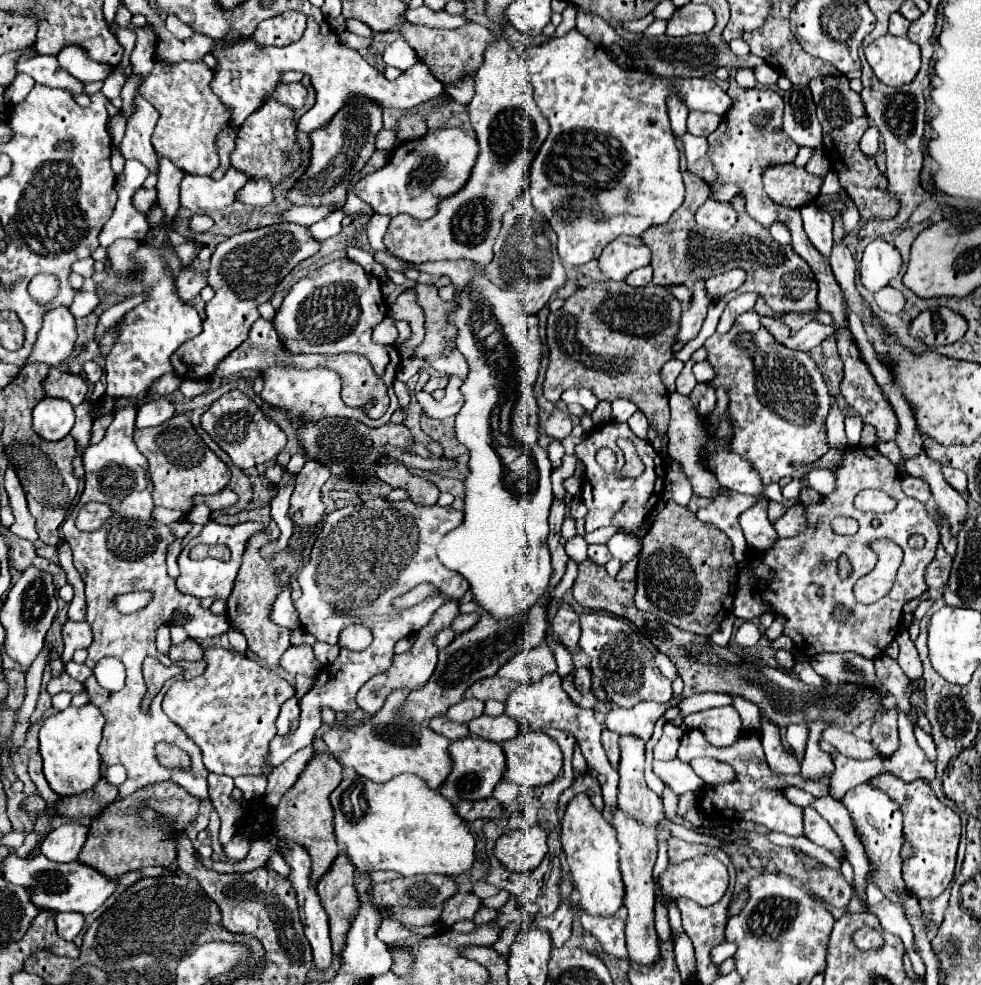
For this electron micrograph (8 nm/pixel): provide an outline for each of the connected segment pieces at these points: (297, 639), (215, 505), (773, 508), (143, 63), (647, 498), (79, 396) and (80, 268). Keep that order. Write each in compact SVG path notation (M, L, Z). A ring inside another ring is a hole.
M298 627L298 629L294 629L292 635L290 635L290 643L292 643L292 645L314 645L314 643L316 643L316 637L310 635L308 631L304 631L302 627Z
M226 487L226 489L222 489L222 491L220 491L220 493L216 493L216 495L208 495L208 497L194 497L194 501L196 501L196 503L206 501L206 503L210 505L210 509L212 509L212 511L218 511L218 509L224 509L224 507L228 507L228 505L234 505L234 503L236 503L236 493L234 493L234 491L230 491L230 489Z
M770 501L770 503L768 503L768 519L770 519L772 523L776 523L786 511L788 511L788 507L782 505L782 503L776 503L776 501Z
M144 27L139 28L136 31L136 47L130 55L130 61L132 61L132 67L134 67L134 73L140 73L140 75L148 75L154 67L154 45L156 45L156 38L152 32L149 33Z
M604 423L600 425L594 435L590 439L584 439L578 447L576 447L576 455L580 457L582 455L582 461L586 463L586 477L584 477L584 485L582 485L582 501L584 505L588 507L588 515L586 515L586 533L592 533L594 529L598 527L604 527L604 525L616 525L624 531L632 531L632 529L638 529L642 519L650 513L650 509L656 505L658 497L656 495L662 495L662 489L664 489L664 475L666 475L666 469L664 469L664 463L656 463L656 461L662 461L662 457L654 451L654 447L644 441L644 439L638 439L636 435L631 431L630 427L626 423ZM616 437L626 437L630 439L634 445L636 445L636 451L640 453L640 459L644 461L646 469L644 469L644 475L638 477L638 479L618 479L616 473L608 475L596 461L596 451L598 447L610 447L620 459L624 457L622 451L618 449L616 445Z
M52 367L48 377L44 379L44 393L46 397L62 397L76 407L86 399L88 383L80 375L72 375L60 371L58 367Z
M91 257L77 261L72 265L72 271L85 278L92 277L94 273L94 260Z

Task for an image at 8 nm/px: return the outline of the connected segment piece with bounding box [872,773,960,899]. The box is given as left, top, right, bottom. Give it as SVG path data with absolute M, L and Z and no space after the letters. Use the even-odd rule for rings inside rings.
M878 775L872 779L872 785L886 791L892 799L896 799L904 813L904 835L914 845L914 855L904 863L904 883L906 889L916 899L926 897L938 897L952 881L954 877L954 865L956 865L956 851L960 841L960 817L946 805L942 805L934 791L924 781L904 783L894 775Z

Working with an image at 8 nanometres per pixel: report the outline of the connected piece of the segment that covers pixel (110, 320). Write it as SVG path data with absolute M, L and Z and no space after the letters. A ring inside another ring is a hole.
M144 293L144 295L136 295L126 299L122 303L115 304L108 310L104 311L104 313L102 313L102 315L99 317L95 333L95 340L98 341L101 339L108 327L120 320L125 313L130 311L130 309L134 309L138 303L146 301L146 299L148 299L148 295L146 295L146 293Z

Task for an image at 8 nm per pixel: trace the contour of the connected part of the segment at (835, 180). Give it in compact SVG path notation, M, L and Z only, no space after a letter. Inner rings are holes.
M831 170L824 178L820 194L839 193L841 189L838 174Z

